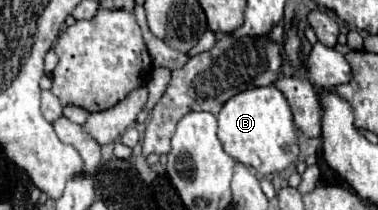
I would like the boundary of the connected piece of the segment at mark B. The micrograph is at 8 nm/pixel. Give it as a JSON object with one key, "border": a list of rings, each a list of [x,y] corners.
{"border":[[[276,85],[246,89],[230,97],[218,113],[218,139],[228,155],[248,167],[254,167],[260,175],[280,173],[298,159],[298,139],[292,111]]]}

